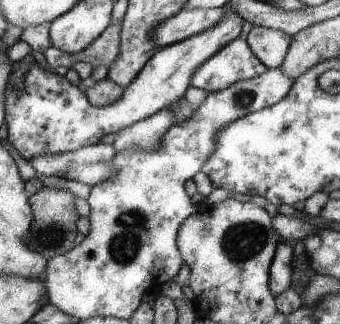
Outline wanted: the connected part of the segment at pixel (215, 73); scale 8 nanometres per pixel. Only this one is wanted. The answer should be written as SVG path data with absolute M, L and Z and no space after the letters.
M237 37L197 66L191 85L205 92L214 92L236 81L258 76L265 70L265 64L253 55L248 43Z

